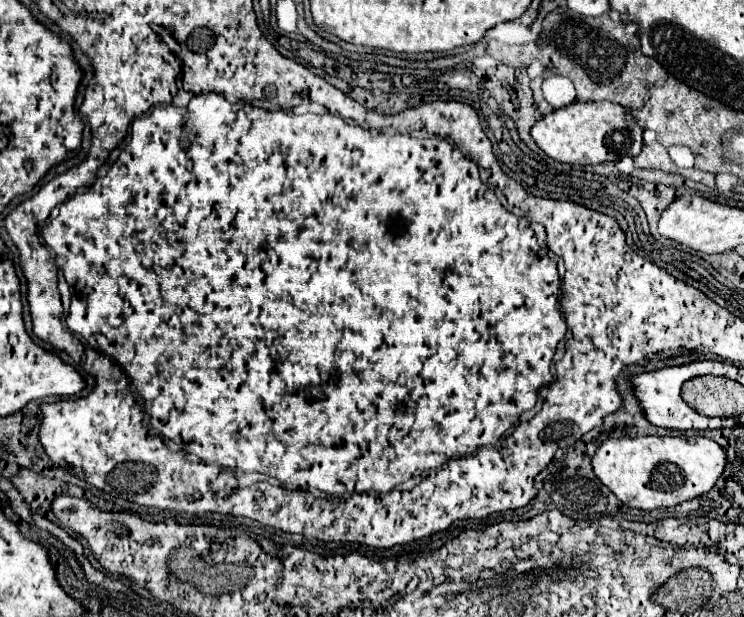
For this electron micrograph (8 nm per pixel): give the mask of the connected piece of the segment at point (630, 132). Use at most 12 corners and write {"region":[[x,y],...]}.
{"region":[[572,102],[530,130],[550,158],[616,162],[644,128],[612,102]]}

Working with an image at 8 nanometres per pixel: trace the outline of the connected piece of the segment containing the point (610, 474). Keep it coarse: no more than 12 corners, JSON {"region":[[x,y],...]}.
{"region":[[702,436],[606,440],[594,474],[630,508],[708,494],[726,452]]}

